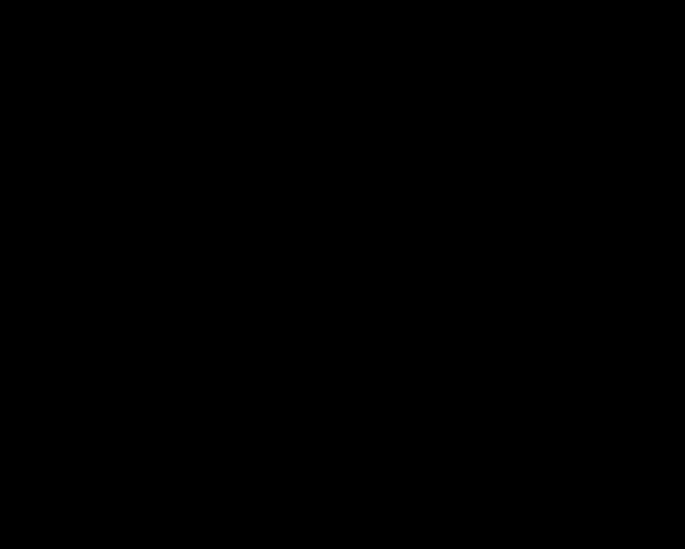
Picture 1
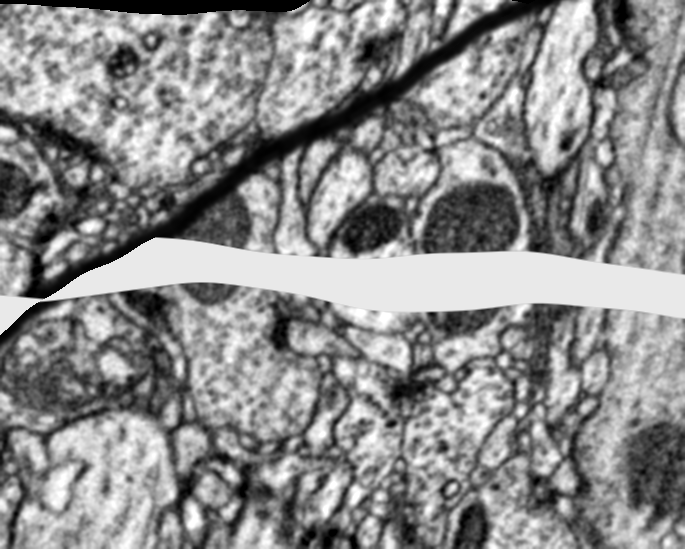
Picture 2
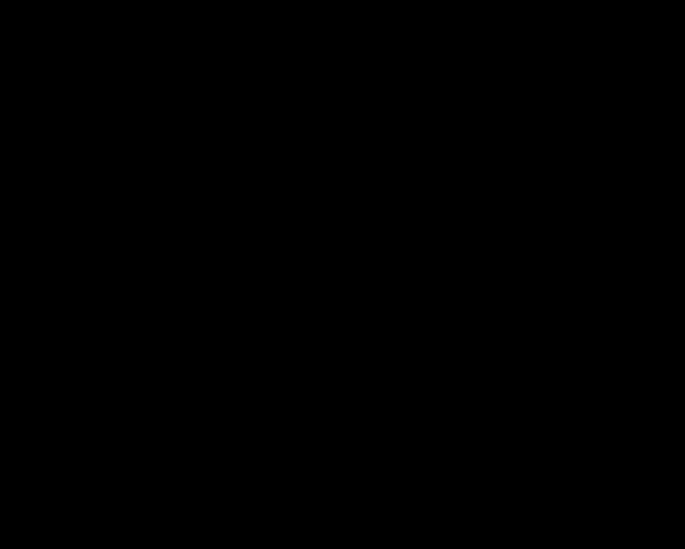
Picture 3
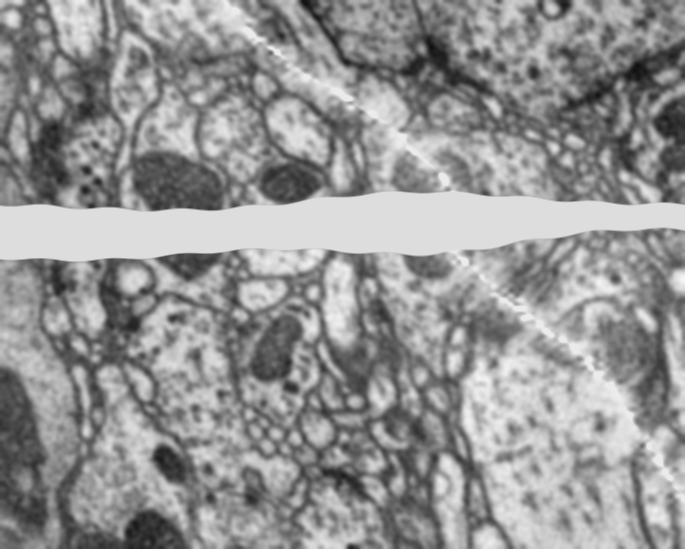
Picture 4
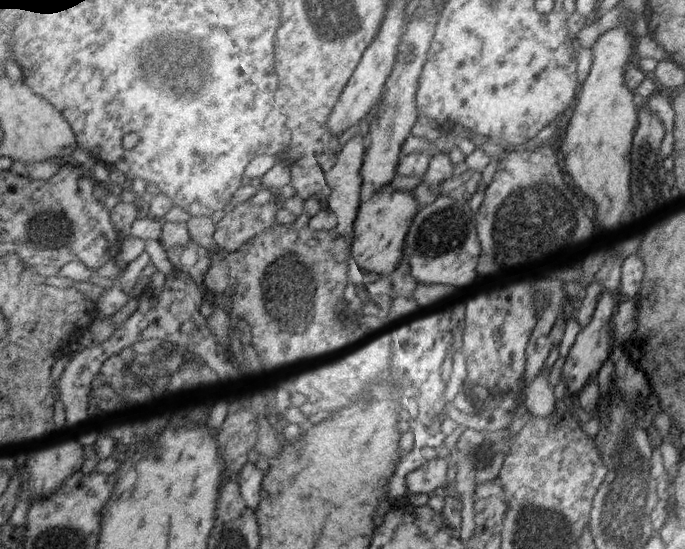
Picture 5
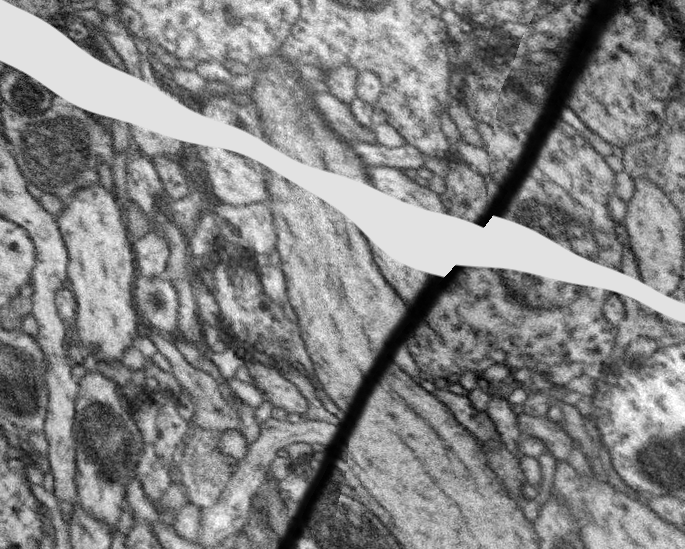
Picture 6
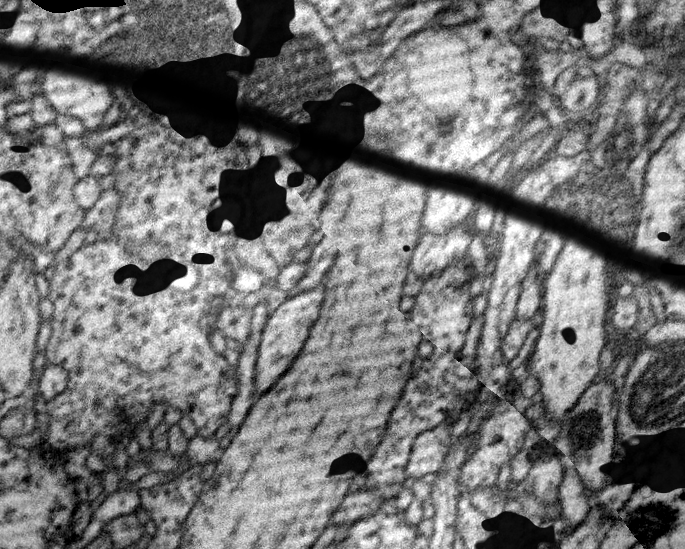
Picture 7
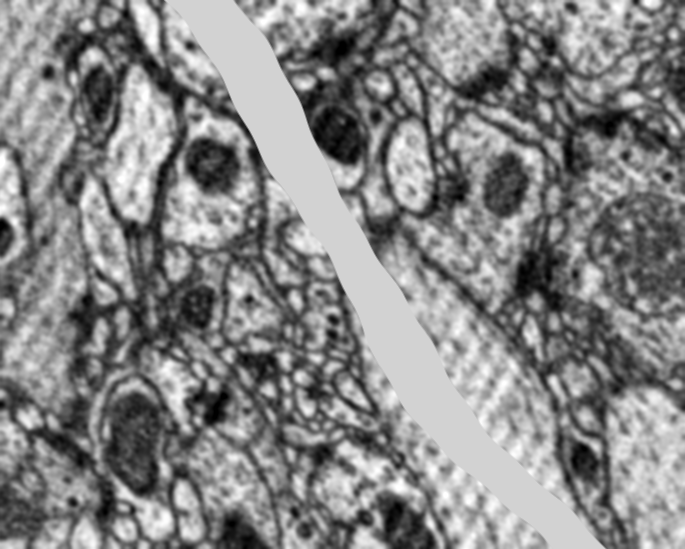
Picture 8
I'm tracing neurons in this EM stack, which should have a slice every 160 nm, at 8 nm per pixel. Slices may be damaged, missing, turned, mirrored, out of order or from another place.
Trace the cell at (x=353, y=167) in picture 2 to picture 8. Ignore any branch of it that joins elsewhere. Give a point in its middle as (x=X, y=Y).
(x=408, y=168)

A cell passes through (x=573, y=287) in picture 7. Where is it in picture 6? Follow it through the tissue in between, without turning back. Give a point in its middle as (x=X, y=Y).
(x=99, y=270)

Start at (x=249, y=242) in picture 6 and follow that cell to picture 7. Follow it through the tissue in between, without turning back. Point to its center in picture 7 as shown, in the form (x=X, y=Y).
(x=431, y=254)

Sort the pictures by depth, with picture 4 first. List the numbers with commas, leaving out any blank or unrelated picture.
4, 2, 5, 8, 6, 7

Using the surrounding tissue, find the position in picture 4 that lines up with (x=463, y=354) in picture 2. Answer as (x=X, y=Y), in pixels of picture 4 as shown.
(x=187, y=290)

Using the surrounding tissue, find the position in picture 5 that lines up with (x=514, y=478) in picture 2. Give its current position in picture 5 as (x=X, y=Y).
(x=570, y=397)

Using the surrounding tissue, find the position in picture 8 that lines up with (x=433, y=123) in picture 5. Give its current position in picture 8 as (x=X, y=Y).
(x=345, y=36)

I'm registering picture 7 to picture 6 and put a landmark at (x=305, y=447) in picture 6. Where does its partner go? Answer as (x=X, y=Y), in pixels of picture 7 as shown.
(x=407, y=513)

